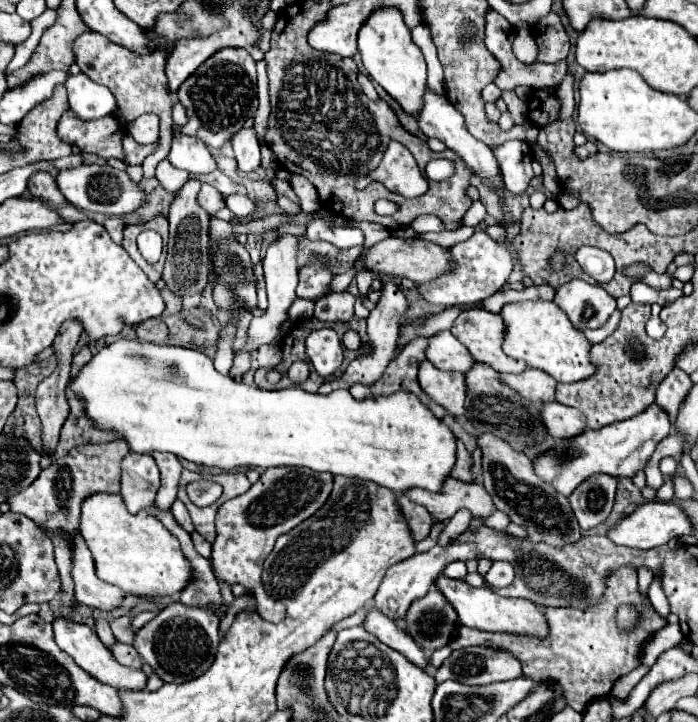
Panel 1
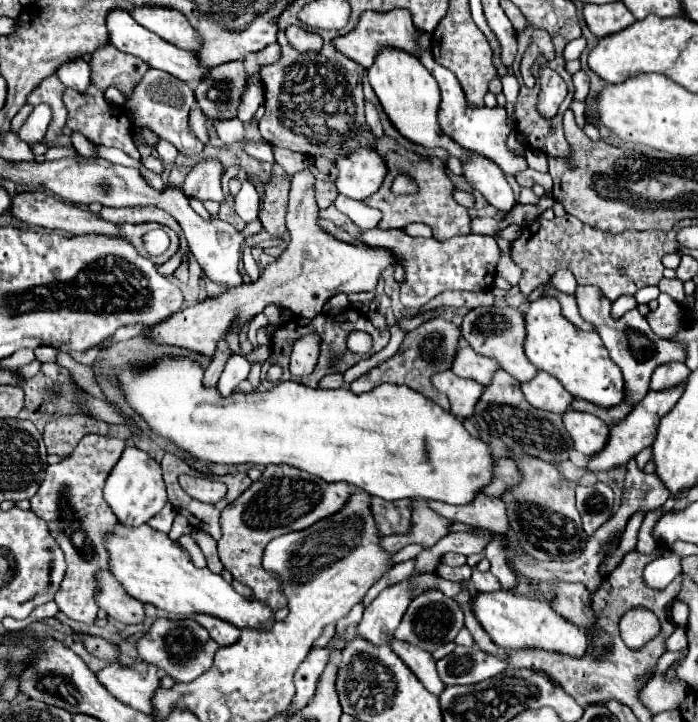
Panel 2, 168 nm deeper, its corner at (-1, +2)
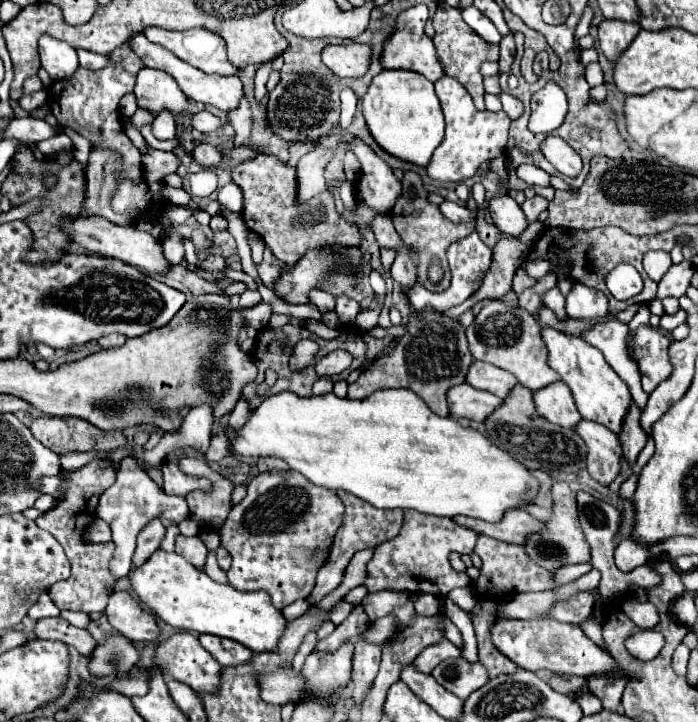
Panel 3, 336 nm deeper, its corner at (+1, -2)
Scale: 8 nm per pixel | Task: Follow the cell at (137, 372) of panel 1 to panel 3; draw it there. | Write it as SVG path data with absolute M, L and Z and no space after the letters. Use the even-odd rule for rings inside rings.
M391 388L391 390L377 390L373 392L371 396L363 398L363 400L351 400L351 398L339 398L335 396L333 392L331 394L323 394L323 396L309 396L309 398L301 398L293 392L279 392L279 394L273 394L273 396L267 396L259 408L255 408L245 426L237 428L235 436L229 438L229 428L223 428L215 434L211 434L211 446L205 454L209 460L215 460L219 462L221 458L227 458L227 456L241 456L241 458L281 458L289 464L291 470L297 470L301 472L305 478L309 478L313 484L317 486L323 486L327 490L345 490L345 492L351 492L355 496L359 496L361 500L369 502L371 506L375 508L387 508L387 510L393 510L393 508L413 508L417 512L425 512L425 514L433 514L433 516L457 516L457 514L463 514L463 516L471 516L471 518L481 518L481 520L487 520L487 522L497 522L503 518L503 514L507 510L513 510L521 504L527 504L533 500L533 496L537 494L537 480L527 472L527 468L523 464L519 464L509 452L497 448L493 442L489 442L481 432L473 430L473 428L461 428L459 422L451 416L437 416L435 412L431 412L431 408L417 396L413 394L413 390L405 390L405 388Z

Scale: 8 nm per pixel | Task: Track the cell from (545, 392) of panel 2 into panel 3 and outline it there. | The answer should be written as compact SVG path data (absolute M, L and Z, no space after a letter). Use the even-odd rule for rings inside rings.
M551 382L549 386L533 392L533 402L535 402L537 414L541 414L545 420L557 426L575 428L575 424L581 420L581 414L575 408L573 396L563 382Z

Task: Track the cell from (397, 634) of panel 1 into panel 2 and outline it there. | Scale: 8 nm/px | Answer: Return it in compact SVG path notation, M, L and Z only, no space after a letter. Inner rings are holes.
M391 640L391 648L431 694L439 696L445 690L443 682L437 676L435 660L431 658L429 652L419 650L419 646L407 646L407 642L393 642L393 640Z

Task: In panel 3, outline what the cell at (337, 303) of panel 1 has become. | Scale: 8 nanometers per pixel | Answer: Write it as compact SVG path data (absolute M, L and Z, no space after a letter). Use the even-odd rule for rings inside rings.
M311 290L309 298L311 298L311 304L315 304L319 308L319 312L335 310L335 296L325 290Z

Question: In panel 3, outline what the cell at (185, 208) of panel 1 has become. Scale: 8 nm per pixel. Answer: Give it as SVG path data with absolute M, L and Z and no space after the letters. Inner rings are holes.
M199 144L195 150L193 150L193 160L201 166L201 168L207 168L207 170L213 170L217 168L217 164L221 162L221 152L211 146L211 144Z

